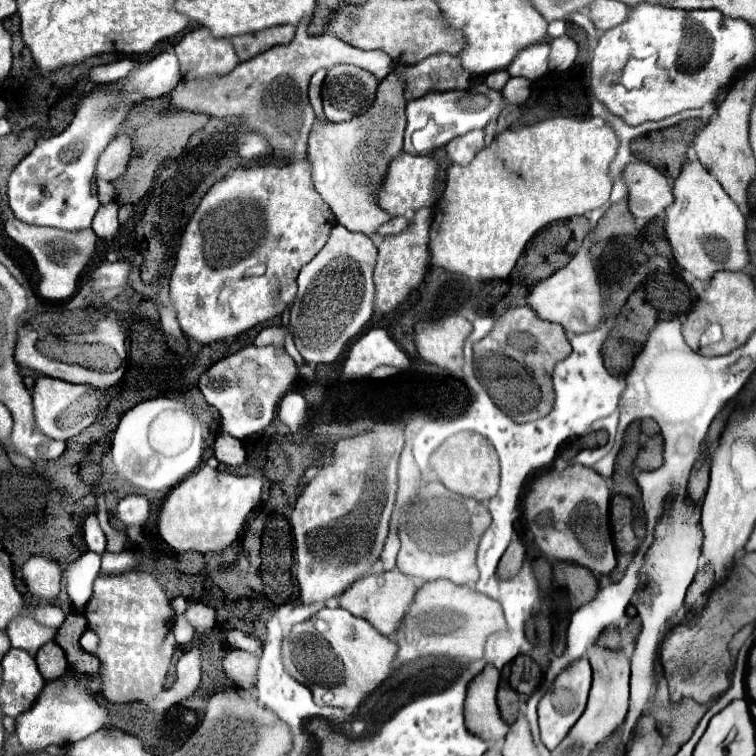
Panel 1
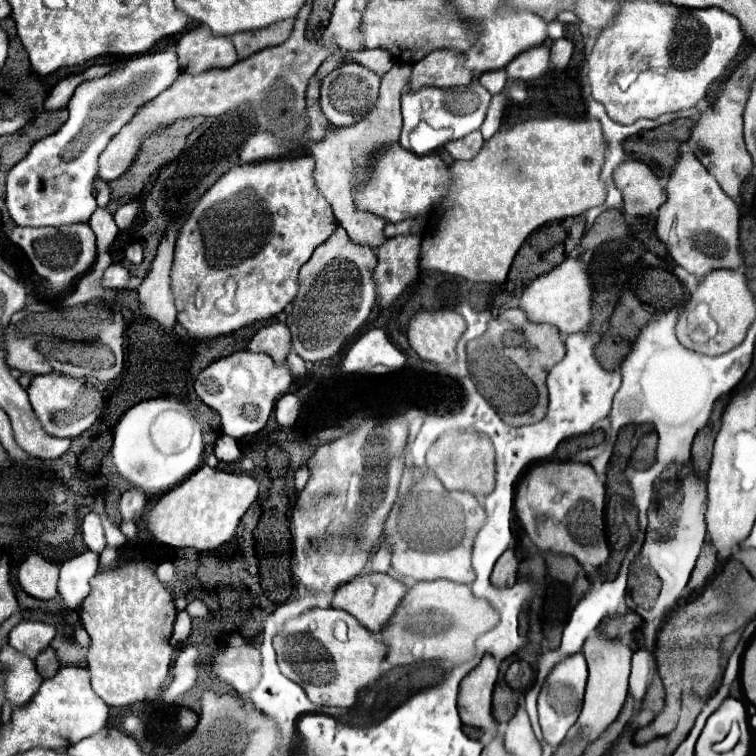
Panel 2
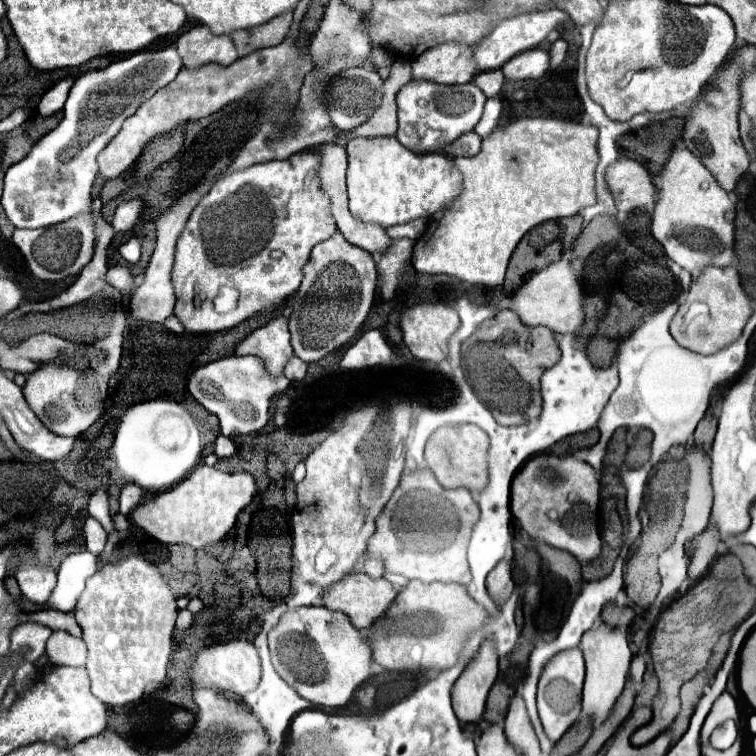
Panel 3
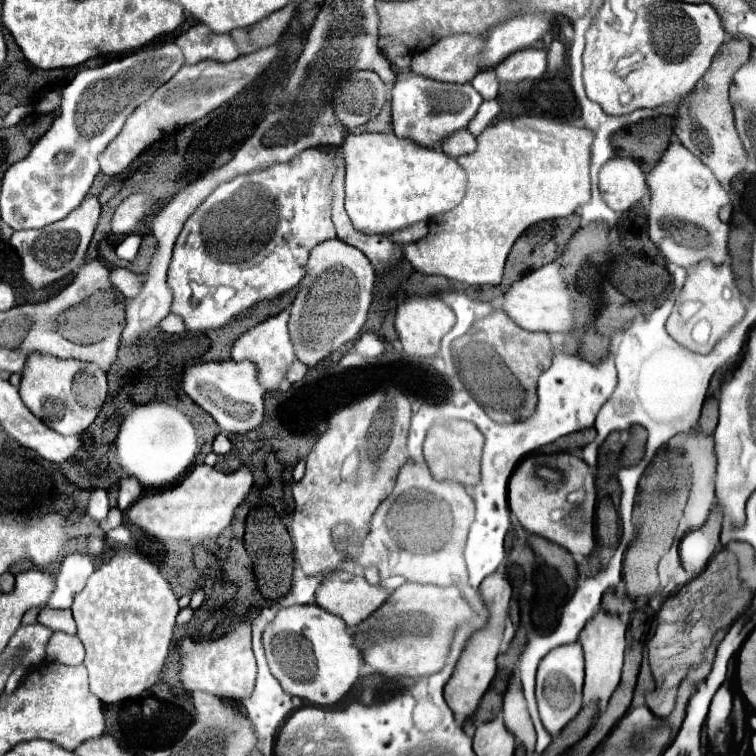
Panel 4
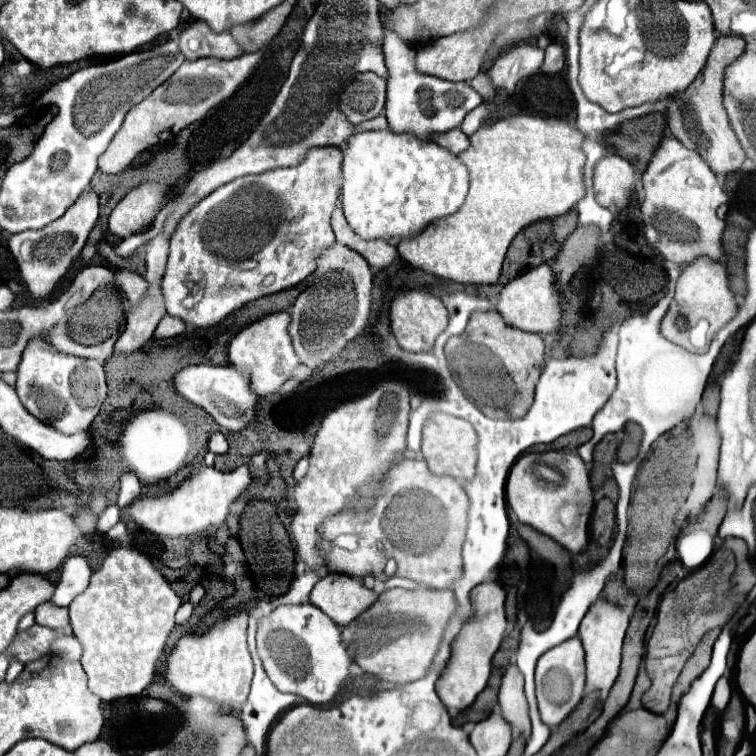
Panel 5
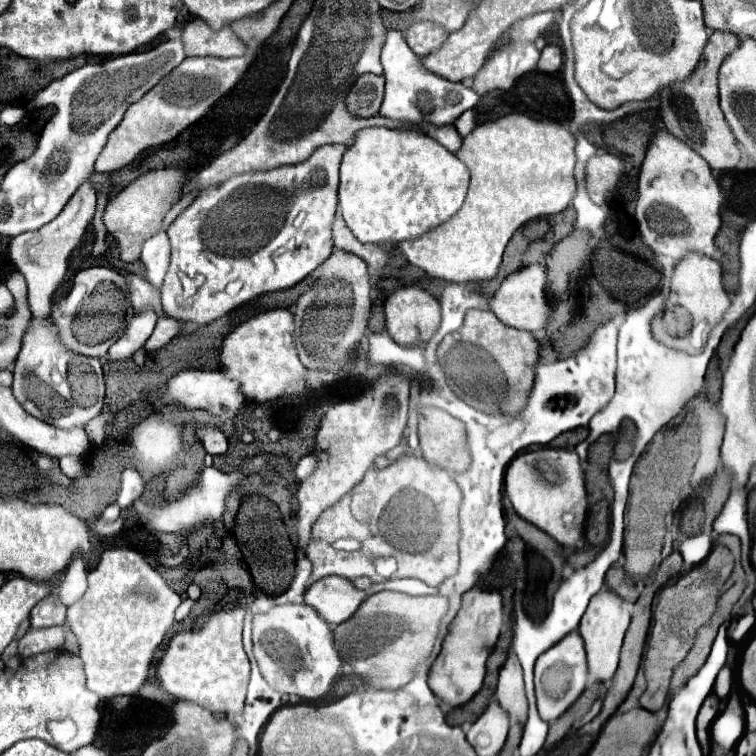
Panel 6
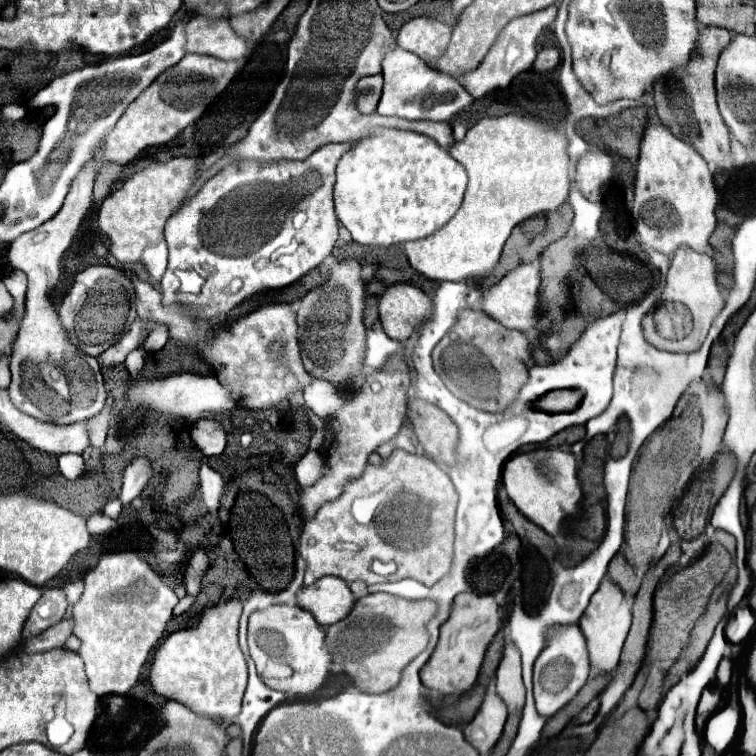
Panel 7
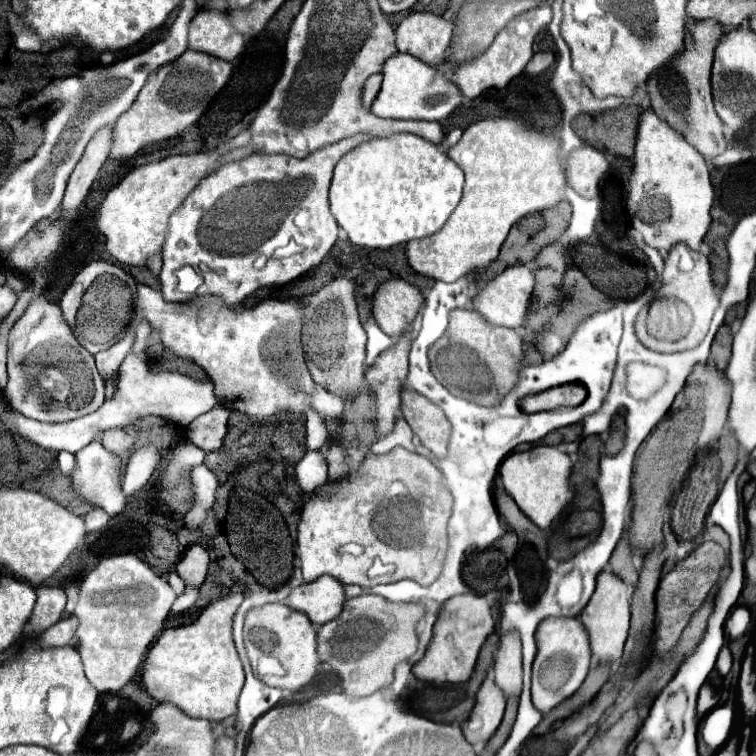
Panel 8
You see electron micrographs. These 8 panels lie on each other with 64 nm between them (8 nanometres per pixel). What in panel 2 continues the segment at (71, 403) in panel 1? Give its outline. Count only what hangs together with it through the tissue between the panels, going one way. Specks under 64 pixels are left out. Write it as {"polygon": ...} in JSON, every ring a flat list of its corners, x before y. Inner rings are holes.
{"polygon":[[58,372,34,376,28,386,28,398,44,430,50,436,58,438,80,436,98,420,104,408,104,396,90,378,72,378,68,374,58,374]]}

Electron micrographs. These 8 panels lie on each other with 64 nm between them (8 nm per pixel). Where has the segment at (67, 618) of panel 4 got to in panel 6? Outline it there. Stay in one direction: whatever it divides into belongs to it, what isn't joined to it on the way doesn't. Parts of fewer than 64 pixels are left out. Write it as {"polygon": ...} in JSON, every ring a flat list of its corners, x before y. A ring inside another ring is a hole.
{"polygon":[[50,594,32,608,30,628,48,628,48,626,64,624,64,618,66,618,66,606,60,602,58,594]]}

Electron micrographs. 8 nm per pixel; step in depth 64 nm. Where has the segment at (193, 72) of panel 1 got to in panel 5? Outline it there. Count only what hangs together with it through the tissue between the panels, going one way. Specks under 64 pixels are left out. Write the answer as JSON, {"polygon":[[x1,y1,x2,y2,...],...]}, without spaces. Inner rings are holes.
{"polygon":[[202,20,192,22,180,34,180,48,188,60,206,58,206,56,230,60,244,54,244,50,240,50,240,44,234,40,234,36,228,30,212,32,208,24,204,24]]}

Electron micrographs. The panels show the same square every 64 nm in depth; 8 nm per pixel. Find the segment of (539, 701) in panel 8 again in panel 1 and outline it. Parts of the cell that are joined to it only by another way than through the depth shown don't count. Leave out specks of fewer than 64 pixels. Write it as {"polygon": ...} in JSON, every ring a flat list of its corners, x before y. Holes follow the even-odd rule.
{"polygon":[[582,658,566,666,552,682,552,688,542,696,538,704,538,724,540,724,540,738,548,750,554,750,566,738,570,728,576,724,580,714,584,712,590,682,592,682,592,670,590,670,588,660]]}

